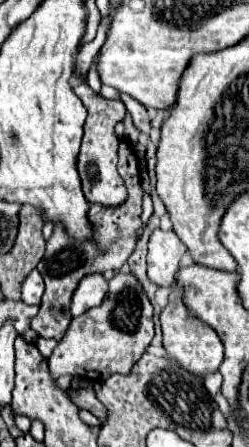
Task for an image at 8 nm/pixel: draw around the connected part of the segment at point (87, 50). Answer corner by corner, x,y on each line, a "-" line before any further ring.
111,21
101,22
98,27
96,37
89,43
86,43
81,47
77,55
77,69
75,76
82,81
86,81
87,73
93,62
93,59
104,44
107,33
109,33
109,27
111,27

